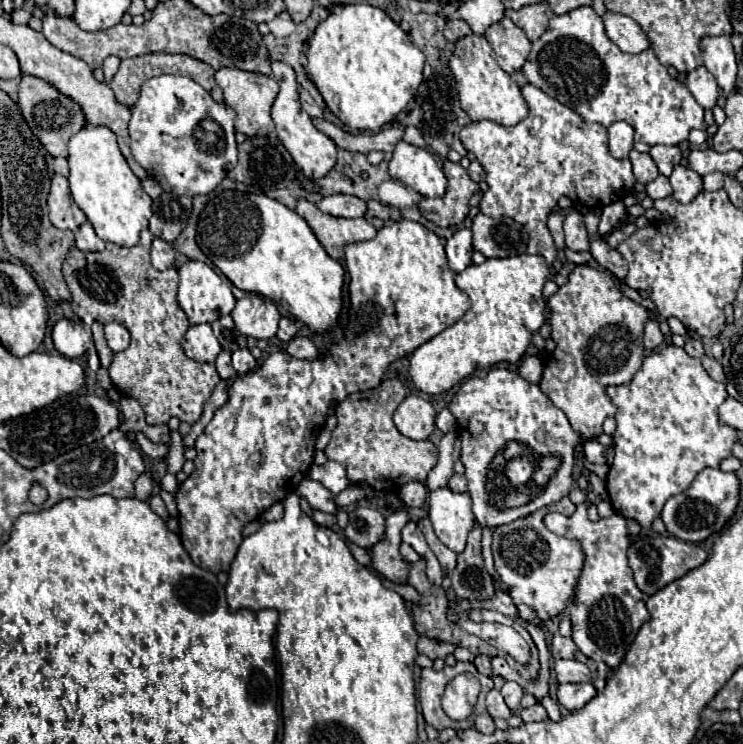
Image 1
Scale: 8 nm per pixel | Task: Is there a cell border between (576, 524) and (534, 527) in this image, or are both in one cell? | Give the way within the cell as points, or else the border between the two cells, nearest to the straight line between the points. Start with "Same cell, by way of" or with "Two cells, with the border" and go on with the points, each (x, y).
Two cells, with the border (576, 505), (576, 511), (572, 516), (564, 516), (559, 512), (550, 512), (546, 514), (543, 521), (548, 530), (568, 538), (580, 540), (584, 551)

